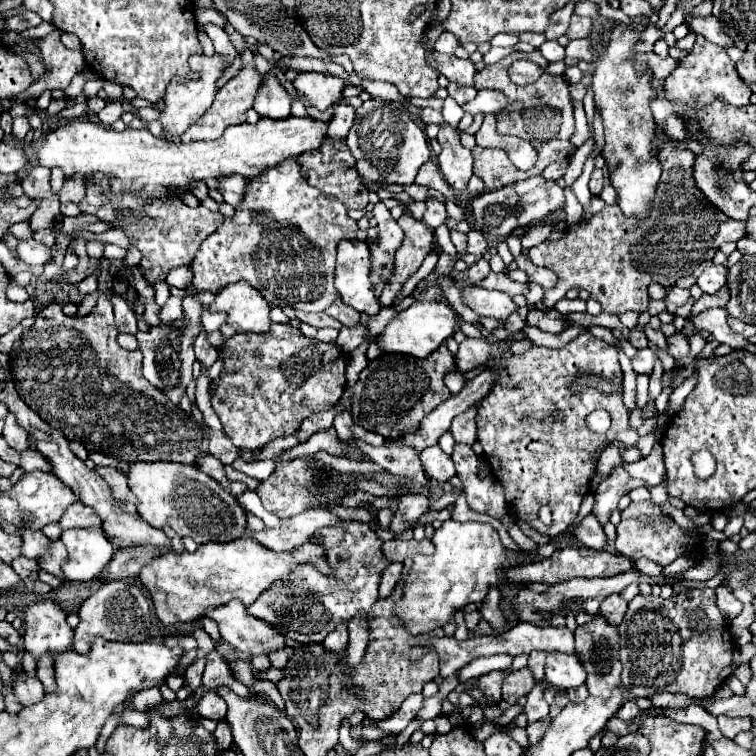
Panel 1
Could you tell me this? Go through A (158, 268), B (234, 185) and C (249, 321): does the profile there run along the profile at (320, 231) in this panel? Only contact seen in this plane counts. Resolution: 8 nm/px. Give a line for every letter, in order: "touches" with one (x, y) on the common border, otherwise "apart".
A: touches (204, 239)
B: touches (244, 195)
C: touches (252, 286)

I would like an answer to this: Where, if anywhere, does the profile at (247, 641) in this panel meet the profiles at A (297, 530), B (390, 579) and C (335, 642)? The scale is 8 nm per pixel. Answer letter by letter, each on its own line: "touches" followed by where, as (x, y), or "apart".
A: apart
B: apart
C: apart

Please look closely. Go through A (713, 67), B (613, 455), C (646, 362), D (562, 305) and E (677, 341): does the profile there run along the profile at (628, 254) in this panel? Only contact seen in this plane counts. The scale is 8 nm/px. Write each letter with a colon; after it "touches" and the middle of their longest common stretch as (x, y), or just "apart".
A: touches (672, 105)
B: apart
C: apart
D: touches (557, 301)
E: apart

